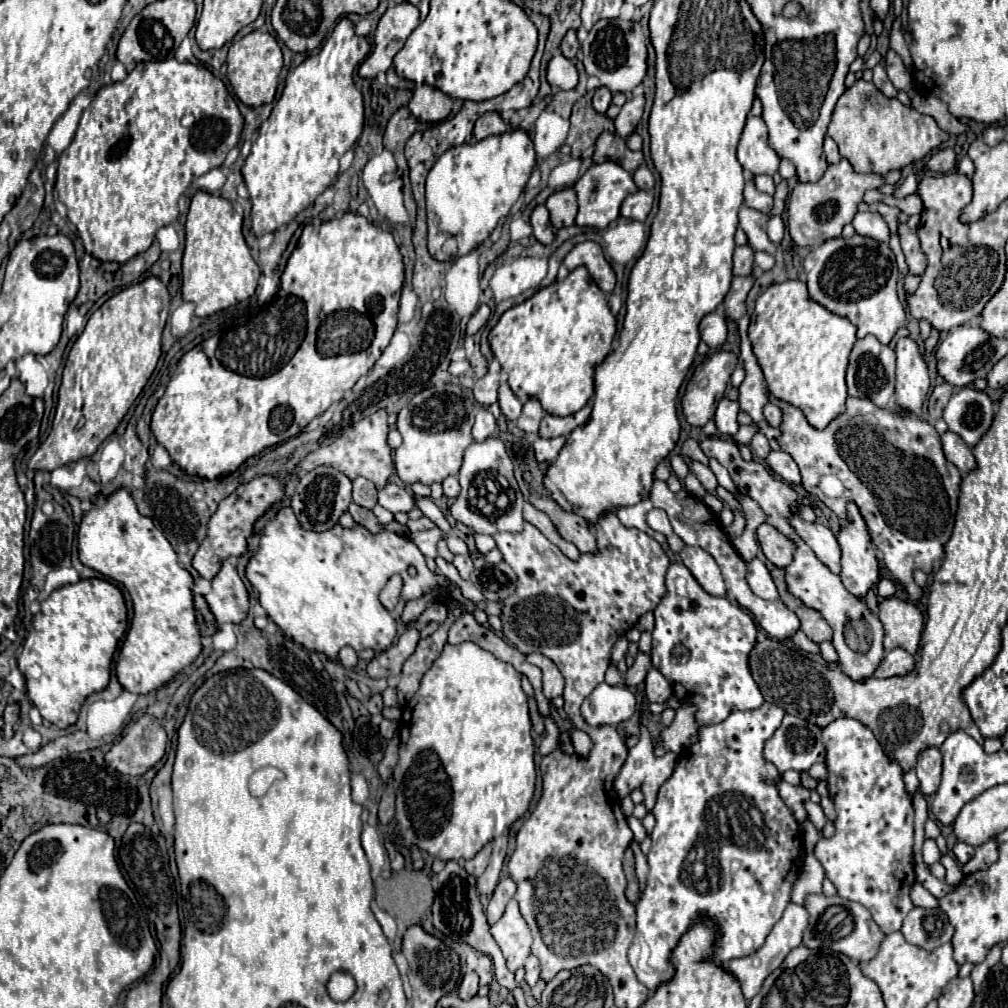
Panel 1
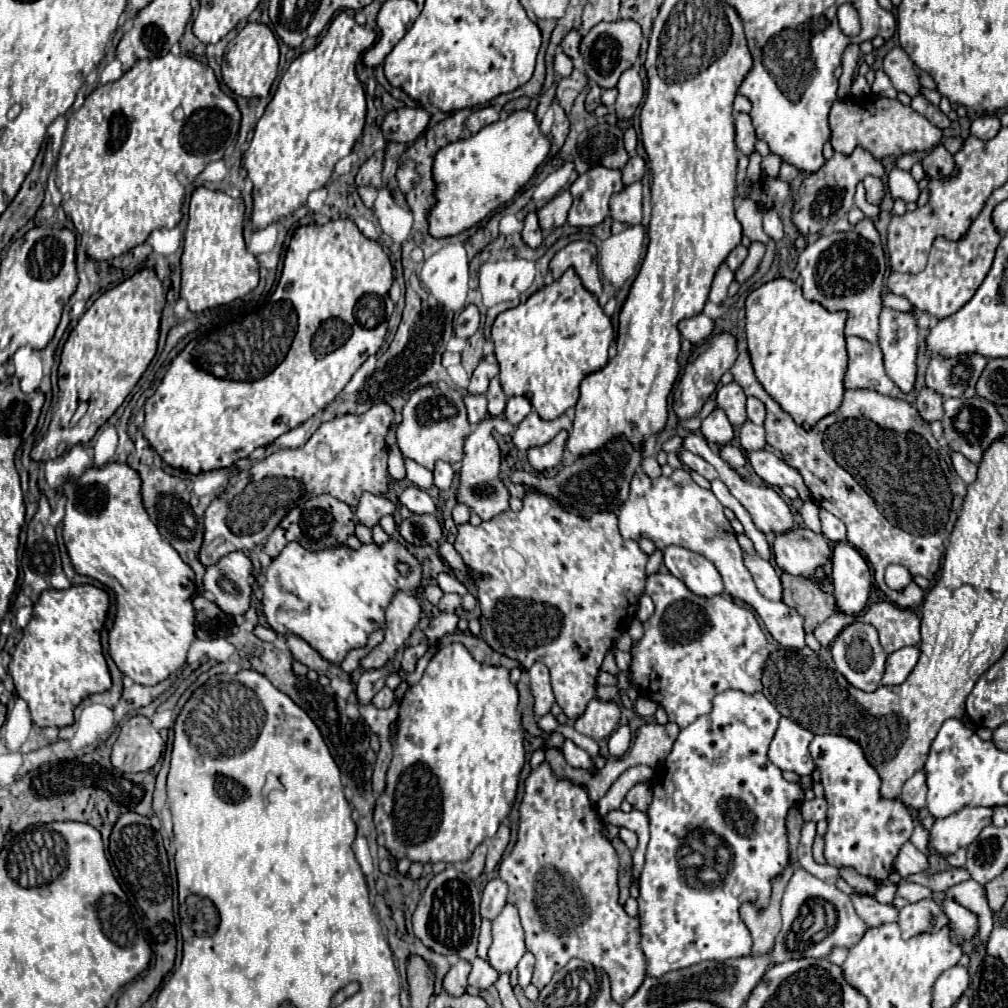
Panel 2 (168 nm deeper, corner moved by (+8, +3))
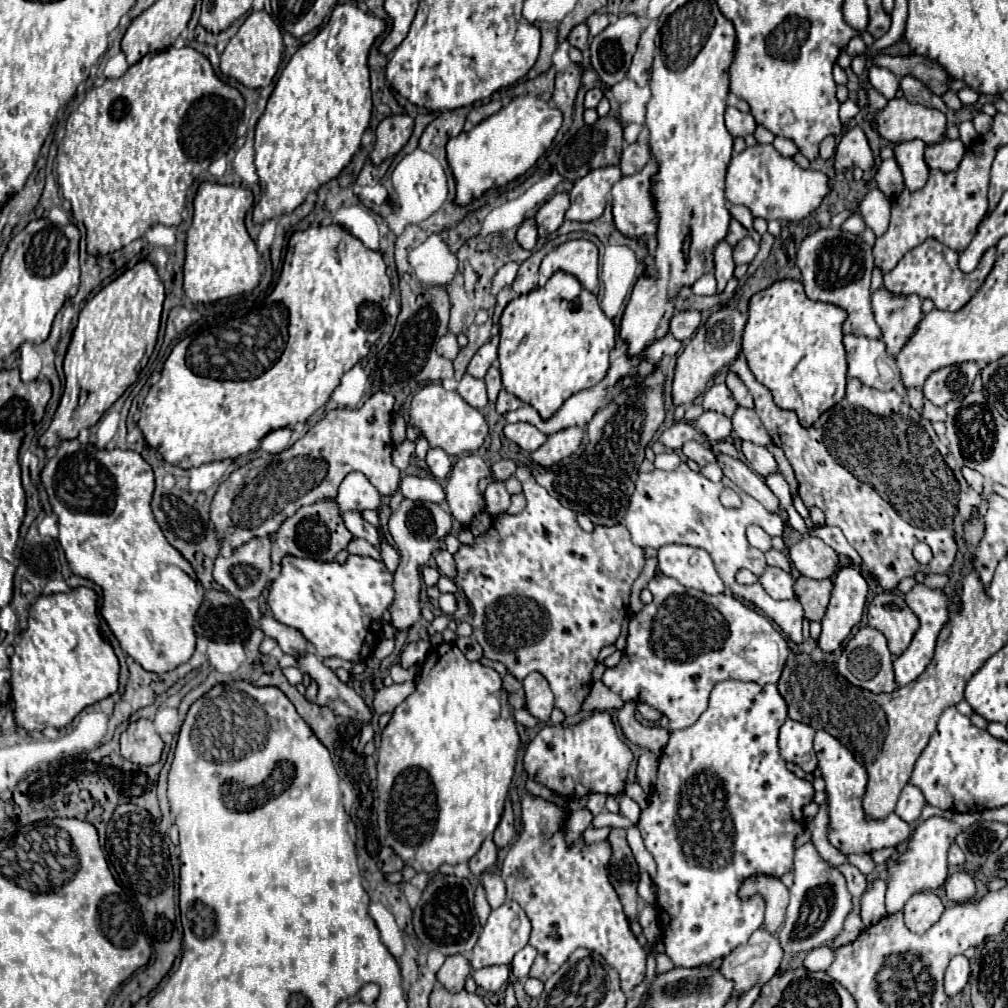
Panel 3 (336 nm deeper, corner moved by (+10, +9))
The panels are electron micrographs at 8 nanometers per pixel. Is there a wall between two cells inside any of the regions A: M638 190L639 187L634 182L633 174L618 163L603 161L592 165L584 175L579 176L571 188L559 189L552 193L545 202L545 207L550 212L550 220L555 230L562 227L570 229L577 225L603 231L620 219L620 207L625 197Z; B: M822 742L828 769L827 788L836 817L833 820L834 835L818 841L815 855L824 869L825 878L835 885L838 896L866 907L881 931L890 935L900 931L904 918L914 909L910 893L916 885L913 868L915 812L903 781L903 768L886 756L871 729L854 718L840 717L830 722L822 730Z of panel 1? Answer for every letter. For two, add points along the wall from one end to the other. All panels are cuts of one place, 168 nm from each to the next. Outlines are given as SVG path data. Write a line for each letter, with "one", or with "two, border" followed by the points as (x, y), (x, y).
A: two, border (570, 188), (574, 191), (577, 204), (574, 217), (575, 225)
B: one

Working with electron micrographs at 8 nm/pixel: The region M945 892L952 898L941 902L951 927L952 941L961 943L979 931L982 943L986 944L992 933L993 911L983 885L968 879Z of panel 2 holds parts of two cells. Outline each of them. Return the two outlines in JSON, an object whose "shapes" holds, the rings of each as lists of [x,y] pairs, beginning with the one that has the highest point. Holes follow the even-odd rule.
{"shapes":[[[[968,879],[952,888],[948,888],[945,892],[952,899],[957,900],[961,906],[976,915],[979,936],[982,943],[986,944],[990,933],[992,933],[993,911],[987,902],[983,885],[978,884],[974,879]]],[[[943,900],[941,907],[943,907],[944,913],[946,913],[948,918],[954,943],[961,943],[964,939],[970,939],[979,931],[976,915],[964,908],[964,906],[961,906],[957,900]]]]}

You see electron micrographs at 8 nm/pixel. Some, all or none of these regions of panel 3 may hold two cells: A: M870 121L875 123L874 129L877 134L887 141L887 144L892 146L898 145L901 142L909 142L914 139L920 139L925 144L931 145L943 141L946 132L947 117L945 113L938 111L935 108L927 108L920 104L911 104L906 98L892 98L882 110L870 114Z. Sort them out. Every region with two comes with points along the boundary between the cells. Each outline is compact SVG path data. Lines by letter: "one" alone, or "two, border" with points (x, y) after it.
A: one

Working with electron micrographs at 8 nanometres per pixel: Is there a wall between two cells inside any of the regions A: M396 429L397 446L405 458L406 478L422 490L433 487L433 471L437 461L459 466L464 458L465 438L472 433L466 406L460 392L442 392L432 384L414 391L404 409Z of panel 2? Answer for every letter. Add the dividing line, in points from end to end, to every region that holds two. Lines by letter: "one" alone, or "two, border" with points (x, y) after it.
A: two, border (405, 459), (409, 457), (432, 471)

